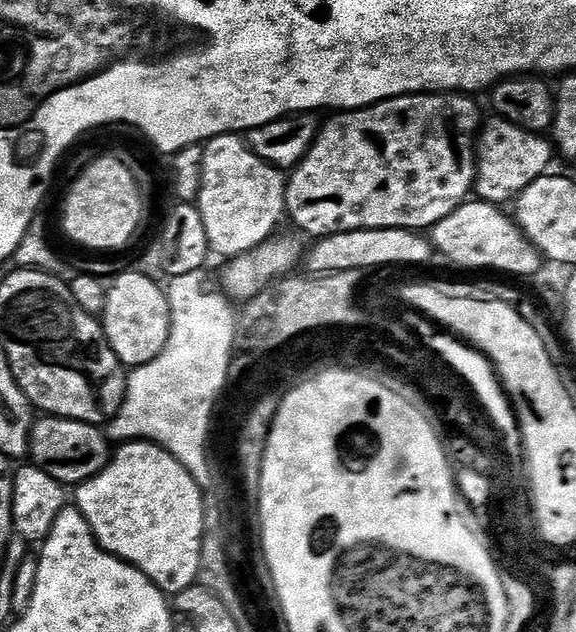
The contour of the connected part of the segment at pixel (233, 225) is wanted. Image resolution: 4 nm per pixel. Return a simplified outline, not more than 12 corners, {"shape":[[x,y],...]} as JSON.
{"shape":[[244,136],[204,142],[195,202],[214,254],[278,232],[282,170]]}

